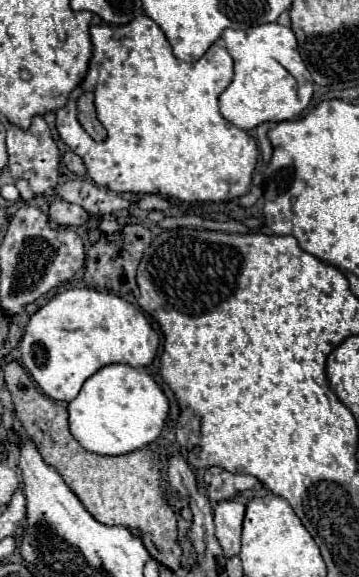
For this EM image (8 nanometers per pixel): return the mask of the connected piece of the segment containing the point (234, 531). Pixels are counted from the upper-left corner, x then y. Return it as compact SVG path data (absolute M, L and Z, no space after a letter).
M219 501L215 507L215 535L225 557L233 557L241 549L241 525L245 505L239 501Z

